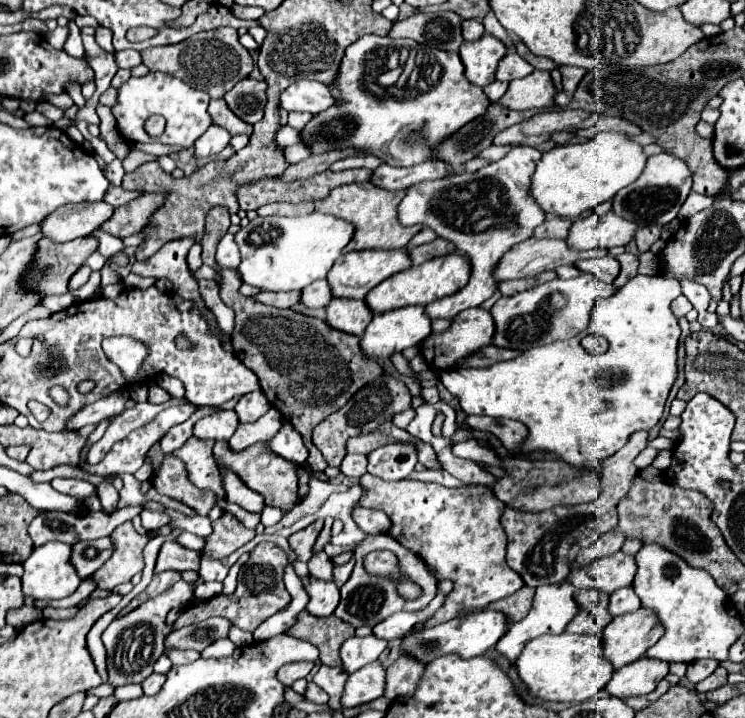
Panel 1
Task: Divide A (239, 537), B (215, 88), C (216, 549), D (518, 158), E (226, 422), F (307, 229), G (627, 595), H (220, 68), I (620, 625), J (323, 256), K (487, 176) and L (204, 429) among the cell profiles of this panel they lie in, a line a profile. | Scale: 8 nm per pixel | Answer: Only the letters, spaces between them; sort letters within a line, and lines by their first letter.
A C
B H
D K
E L
F J
G
I

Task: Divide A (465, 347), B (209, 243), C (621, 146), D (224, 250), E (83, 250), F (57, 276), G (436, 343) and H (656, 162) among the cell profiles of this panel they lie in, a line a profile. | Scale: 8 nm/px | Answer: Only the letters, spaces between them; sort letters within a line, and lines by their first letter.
A G
B
C
D
E F
H

